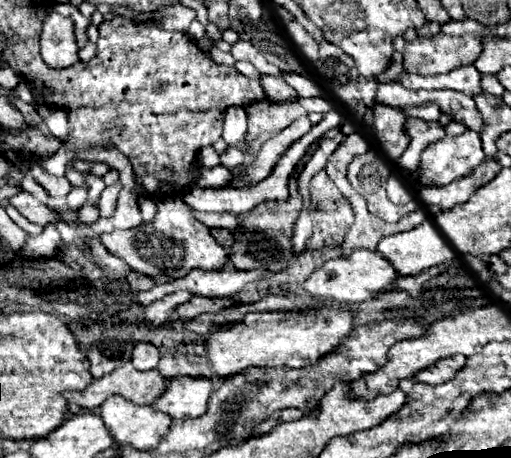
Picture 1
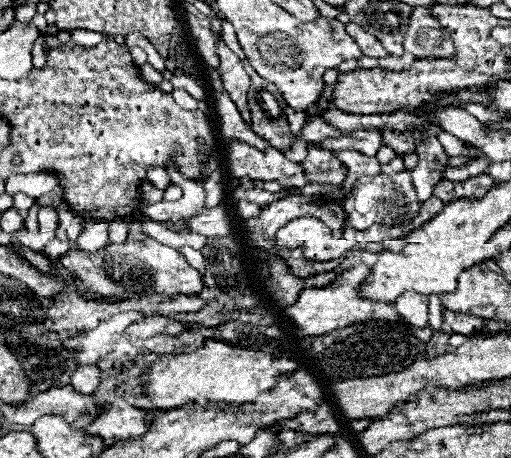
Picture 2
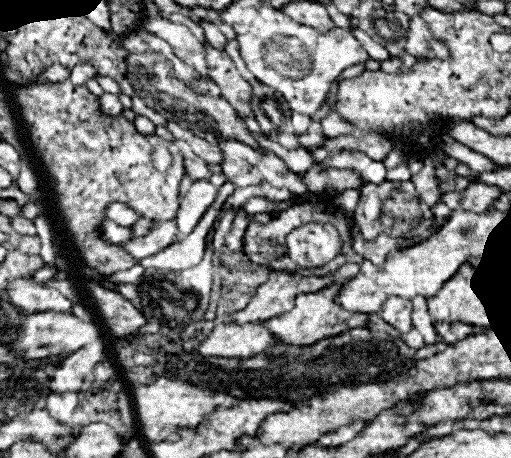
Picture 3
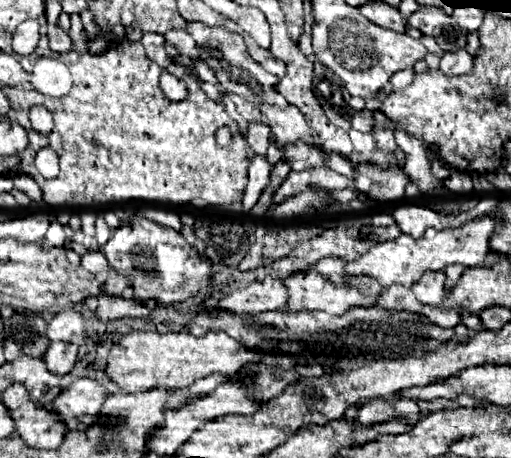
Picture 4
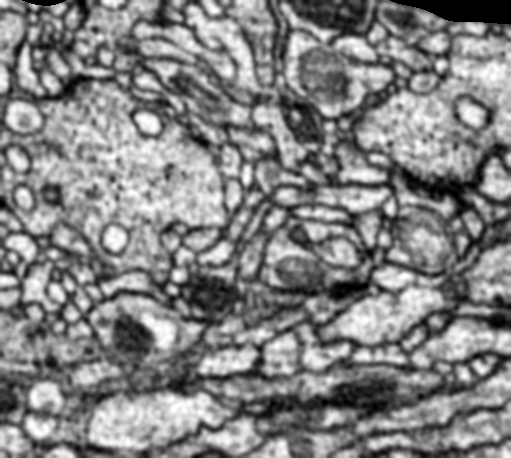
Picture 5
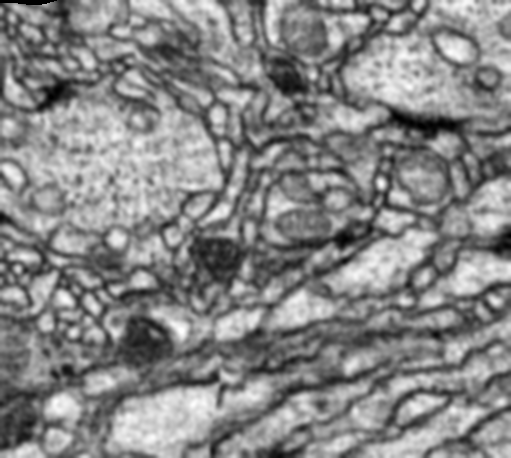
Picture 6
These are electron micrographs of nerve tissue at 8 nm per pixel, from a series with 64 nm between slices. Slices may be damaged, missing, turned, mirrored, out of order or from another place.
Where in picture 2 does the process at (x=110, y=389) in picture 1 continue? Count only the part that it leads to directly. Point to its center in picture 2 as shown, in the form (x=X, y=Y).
(x=79, y=409)

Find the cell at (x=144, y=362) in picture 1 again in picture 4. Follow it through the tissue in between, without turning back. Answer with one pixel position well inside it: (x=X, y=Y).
(x=60, y=358)

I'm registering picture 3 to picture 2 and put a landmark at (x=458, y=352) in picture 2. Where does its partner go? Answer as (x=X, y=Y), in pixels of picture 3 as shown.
(x=446, y=358)

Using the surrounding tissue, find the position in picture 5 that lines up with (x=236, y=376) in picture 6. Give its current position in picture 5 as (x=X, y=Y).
(x=217, y=415)

